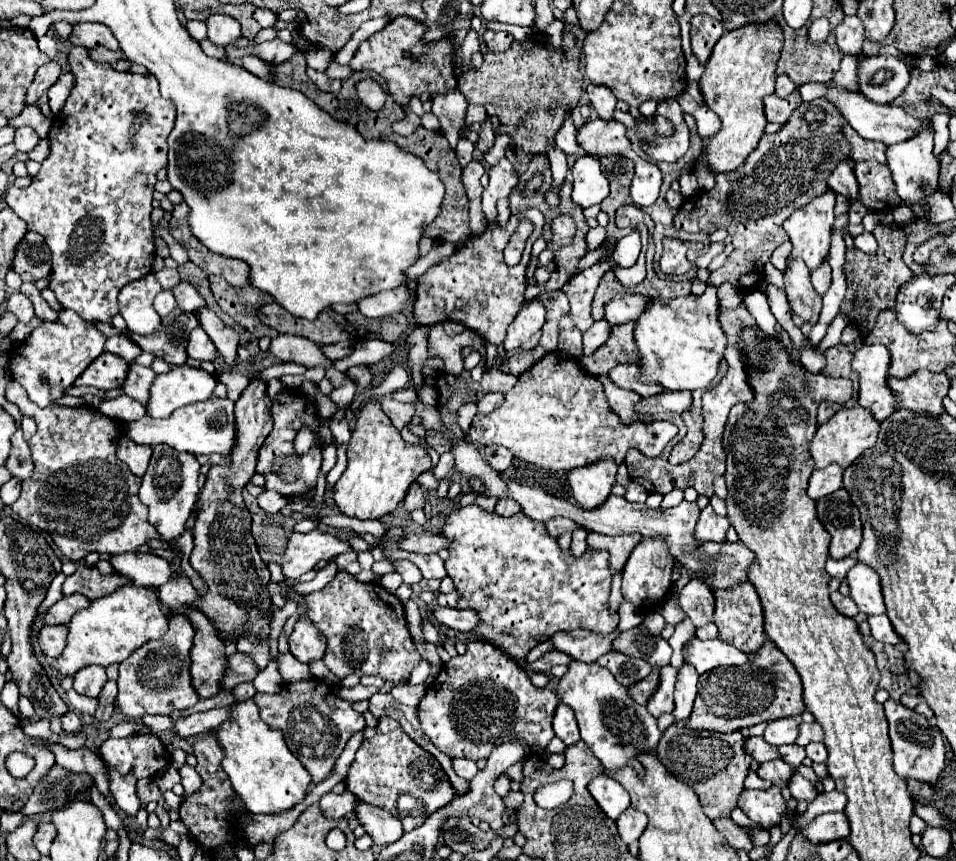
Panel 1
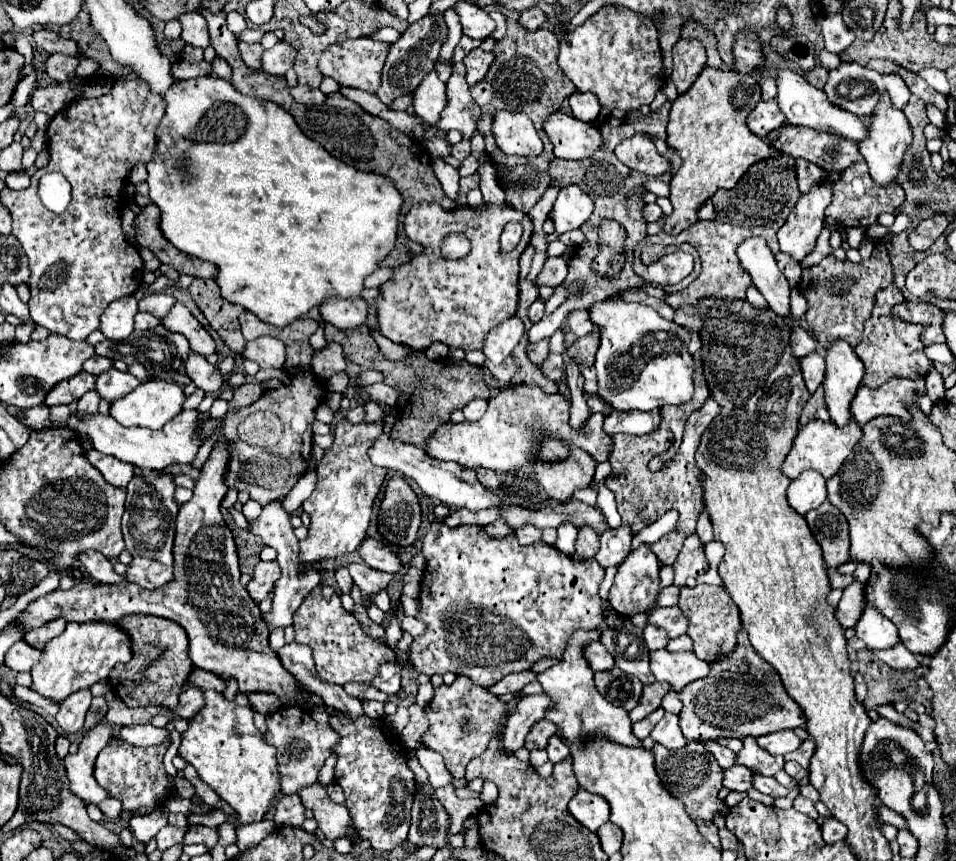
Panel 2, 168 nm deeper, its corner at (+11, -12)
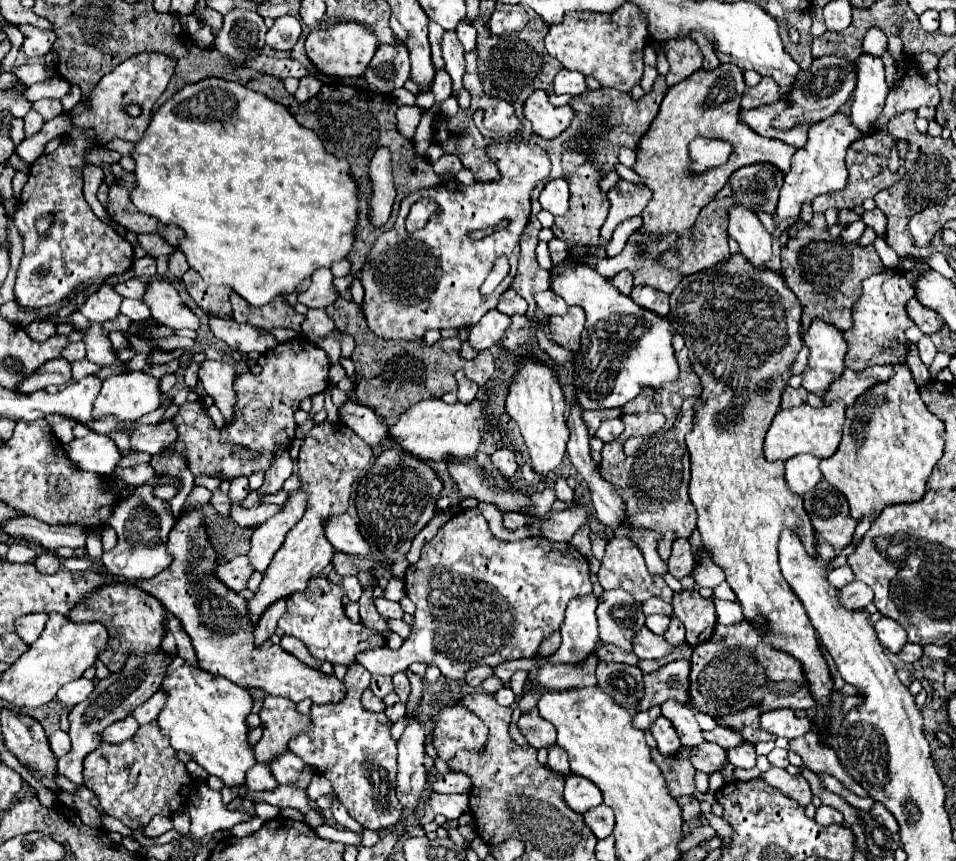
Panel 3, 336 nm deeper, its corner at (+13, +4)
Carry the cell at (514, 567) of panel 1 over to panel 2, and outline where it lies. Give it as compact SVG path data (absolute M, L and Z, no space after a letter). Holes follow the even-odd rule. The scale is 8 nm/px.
M443 522L431 524L431 528L429 528L425 540L423 540L423 556L427 560L427 568L425 568L423 578L421 578L421 590L419 590L421 608L419 608L417 620L421 620L427 626L427 630L425 630L425 634L417 636L413 640L413 644L411 644L409 672L427 674L427 676L433 676L433 674L443 676L445 672L453 672L455 676L467 676L477 686L489 688L489 686L493 686L495 682L499 682L503 676L507 676L511 672L529 670L541 658L561 658L563 650L567 646L567 640L575 630L579 630L579 628L593 630L593 628L599 628L599 624L601 624L601 598L599 598L597 590L599 590L599 584L601 584L603 576L605 576L605 568L601 568L597 564L597 560L575 562L573 558L561 554L557 548L547 546L543 542L537 542L537 544L531 544L531 546L523 548L517 542L515 536L497 540L497 538L491 538L481 526L455 526L455 528L449 528Z

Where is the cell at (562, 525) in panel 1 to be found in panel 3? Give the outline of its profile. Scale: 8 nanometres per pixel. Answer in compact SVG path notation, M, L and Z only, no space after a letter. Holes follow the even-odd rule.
M509 512L509 514L503 514L503 524L507 528L523 528L527 526L527 516L523 512Z

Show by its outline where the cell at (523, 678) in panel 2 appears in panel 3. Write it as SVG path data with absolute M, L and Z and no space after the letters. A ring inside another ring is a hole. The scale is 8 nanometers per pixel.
M479 666L479 668L471 668L471 672L467 672L465 676L465 682L479 688L483 684L483 680L487 680L489 676L493 676L493 668L491 666Z

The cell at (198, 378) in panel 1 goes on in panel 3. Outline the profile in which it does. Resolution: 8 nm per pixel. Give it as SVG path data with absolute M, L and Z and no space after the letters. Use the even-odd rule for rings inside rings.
M141 370L109 376L95 400L95 416L121 416L121 420L139 420L161 406L159 378Z

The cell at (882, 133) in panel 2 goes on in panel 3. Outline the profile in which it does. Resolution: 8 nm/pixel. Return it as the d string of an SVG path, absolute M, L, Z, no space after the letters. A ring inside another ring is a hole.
M861 54L857 60L857 86L851 122L863 136L871 136L877 132L875 124L883 112L887 94L889 86L885 82L885 66L881 58Z

